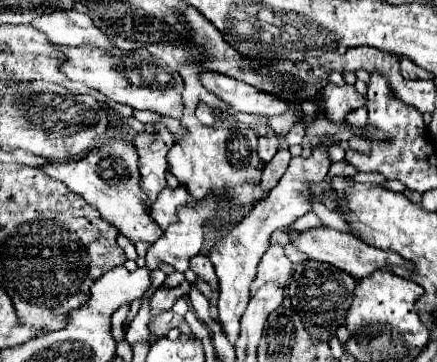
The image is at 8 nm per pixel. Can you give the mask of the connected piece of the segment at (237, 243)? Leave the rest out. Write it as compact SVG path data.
M324 137L324 139L320 139L318 147L312 151L312 155L308 159L292 157L284 177L268 193L266 201L260 201L258 205L254 205L252 211L248 213L248 217L244 217L236 225L232 225L232 229L212 245L208 257L214 263L216 277L218 277L218 283L220 283L220 301L218 301L220 323L226 329L230 343L236 343L236 339L238 339L240 317L242 317L242 313L244 313L244 309L248 305L248 299L250 299L250 285L252 285L252 281L256 277L256 267L258 267L260 259L268 249L268 241L270 241L272 231L288 227L298 217L302 217L308 211L312 211L310 185L316 185L316 183L326 179L328 169L332 165L330 155L328 155L328 147L330 145L332 145L332 141Z

